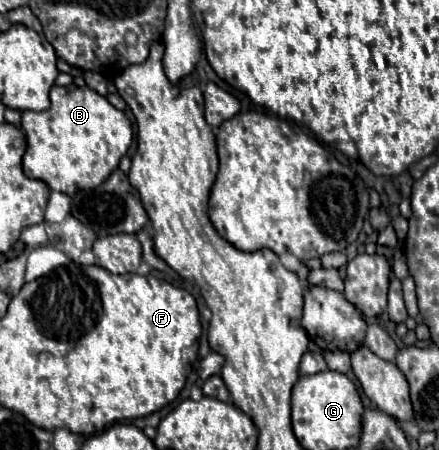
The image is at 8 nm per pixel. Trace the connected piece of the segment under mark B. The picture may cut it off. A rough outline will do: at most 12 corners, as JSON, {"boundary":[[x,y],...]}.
{"boundary":[[53,86],[23,112],[23,172],[93,190],[133,142],[129,118],[91,88]]}

